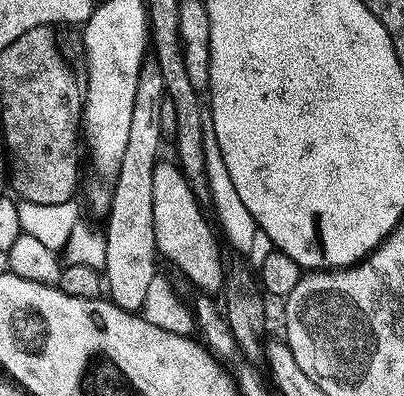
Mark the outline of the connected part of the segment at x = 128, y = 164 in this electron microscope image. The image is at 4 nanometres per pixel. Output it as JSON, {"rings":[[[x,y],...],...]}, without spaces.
{"rings":[[[147,60],[146,66],[140,71],[140,87],[137,88],[136,107],[132,111],[132,135],[128,135],[128,151],[124,151],[122,166],[112,185],[114,198],[110,204],[109,218],[104,225],[108,243],[104,285],[109,300],[126,313],[135,315],[143,312],[152,281],[160,273],[160,254],[154,230],[152,175],[160,160],[158,152],[164,144],[160,131],[160,103],[165,100],[164,75],[156,60]]]}

